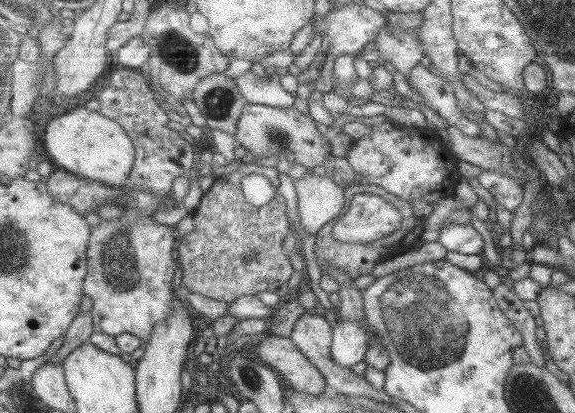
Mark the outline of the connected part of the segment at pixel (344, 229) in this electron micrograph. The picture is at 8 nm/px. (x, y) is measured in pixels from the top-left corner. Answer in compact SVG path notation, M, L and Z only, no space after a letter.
M370 194L353 195L347 208L335 219L333 238L340 243L369 243L393 234L401 226L401 215L384 199Z

